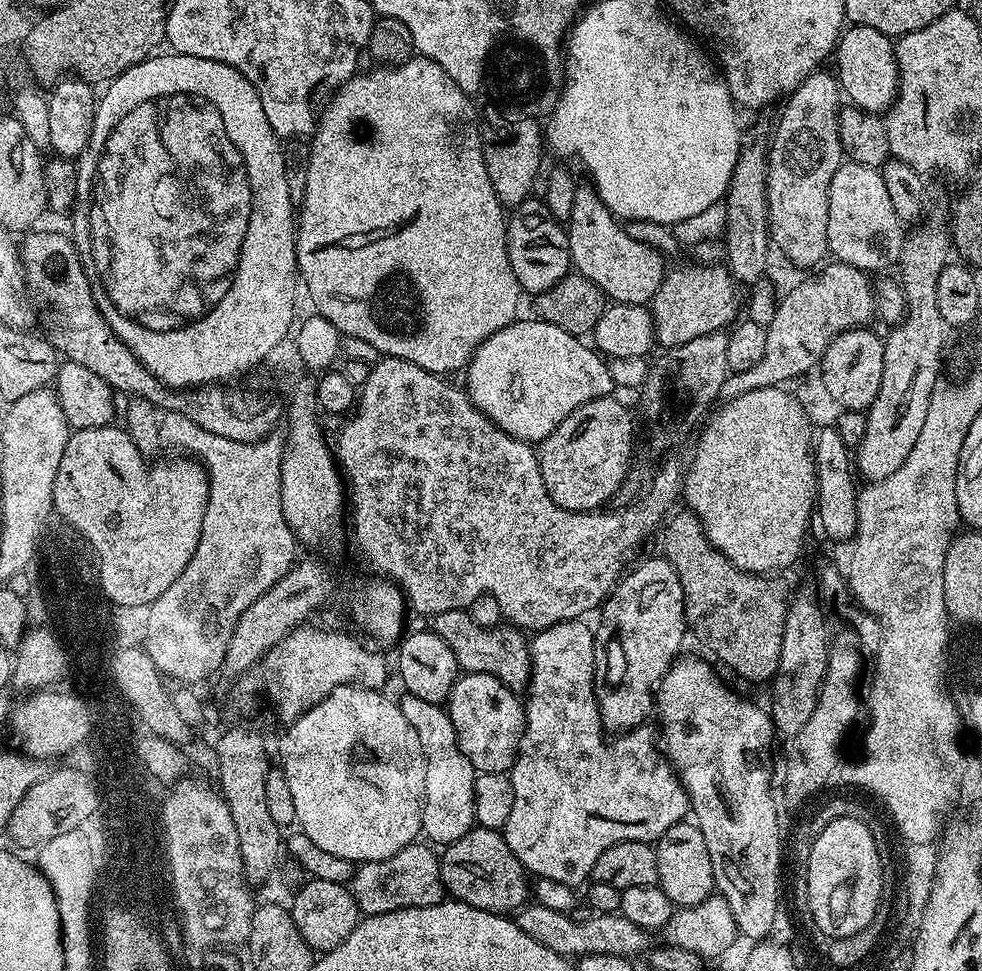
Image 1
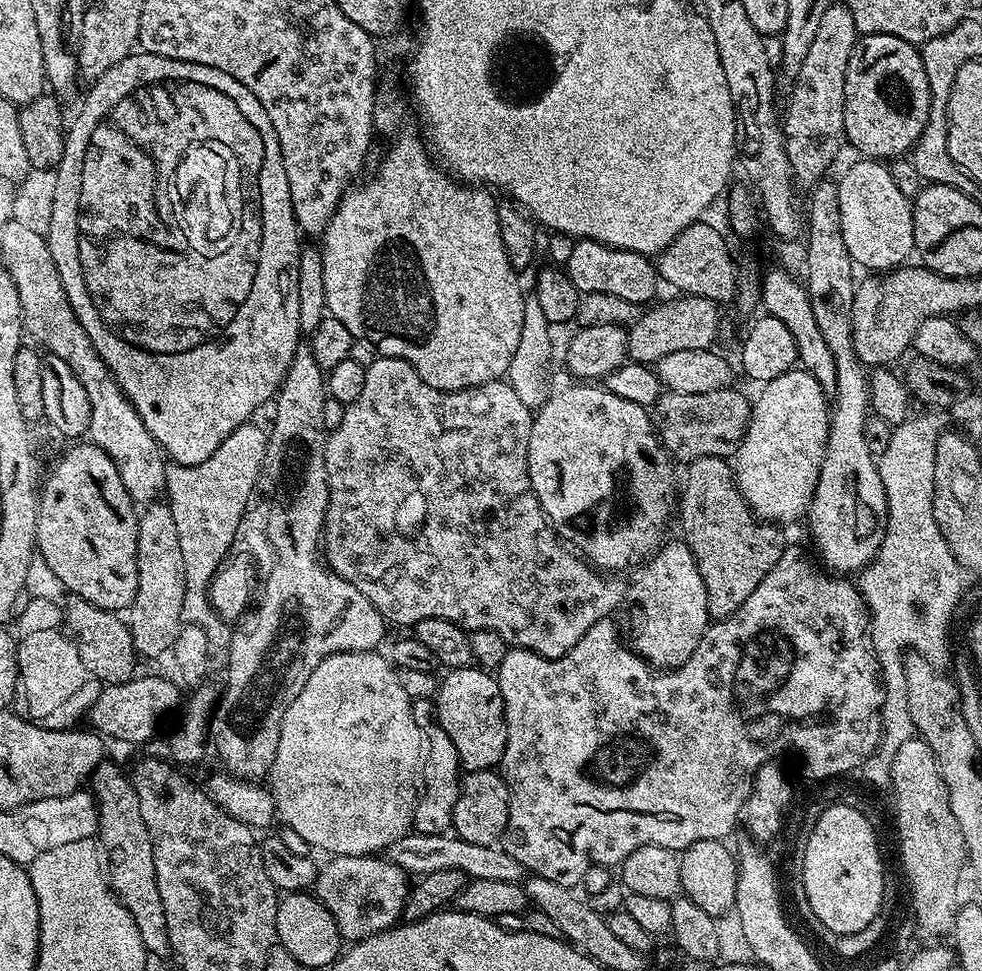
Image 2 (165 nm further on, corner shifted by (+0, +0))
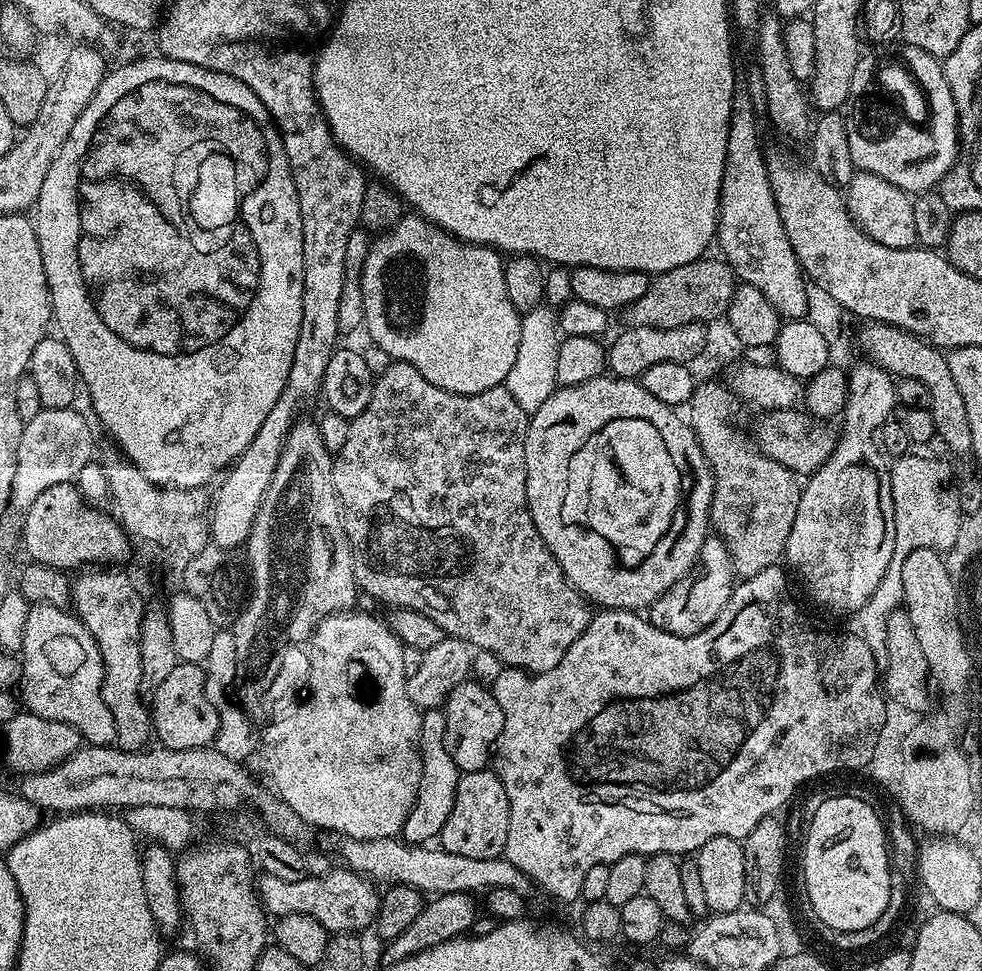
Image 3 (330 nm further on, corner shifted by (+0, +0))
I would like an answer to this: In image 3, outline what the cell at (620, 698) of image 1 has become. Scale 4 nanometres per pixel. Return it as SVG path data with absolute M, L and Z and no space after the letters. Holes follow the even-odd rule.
M709 534L700 551L700 559L691 572L674 582L674 586L670 586L666 594L662 594L652 603L646 612L647 619L664 632L675 636L693 636L706 630L706 626L710 626L710 622L714 622L714 618L722 614L722 606L726 606L733 587L734 573L732 559L728 557L728 548L723 538Z

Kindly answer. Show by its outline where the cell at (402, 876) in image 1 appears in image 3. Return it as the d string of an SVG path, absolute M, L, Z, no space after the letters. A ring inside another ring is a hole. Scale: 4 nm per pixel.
M343 866L333 867L325 876L307 876L298 882L282 882L282 878L261 875L258 895L265 913L276 918L286 914L313 916L330 934L360 934L363 928L371 929L375 925L376 915L380 913L381 893L377 885L367 876L360 876Z

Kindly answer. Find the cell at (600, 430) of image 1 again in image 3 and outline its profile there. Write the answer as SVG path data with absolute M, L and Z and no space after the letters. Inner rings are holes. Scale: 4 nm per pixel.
M605 374L578 386L557 387L556 392L550 394L550 398L546 398L536 412L531 413L526 434L526 498L534 526L538 526L538 534L542 534L542 542L546 542L566 578L585 600L593 605L600 604L596 606L601 609L647 610L659 596L670 590L670 586L674 586L674 582L687 576L700 559L704 540L710 534L708 515L712 505L712 470L691 426L677 409L658 402L658 398L654 398L654 394L646 391L636 380L622 380Z

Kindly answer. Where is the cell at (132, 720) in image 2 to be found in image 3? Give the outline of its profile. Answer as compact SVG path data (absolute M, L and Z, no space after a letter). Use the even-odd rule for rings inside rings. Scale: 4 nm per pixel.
M180 662L176 668L171 671L166 680L154 688L151 693L152 704L150 700L150 724L154 729L156 736L163 747L170 750L194 750L195 748L207 748L215 741L220 726L220 719L206 694L205 669L199 663Z

